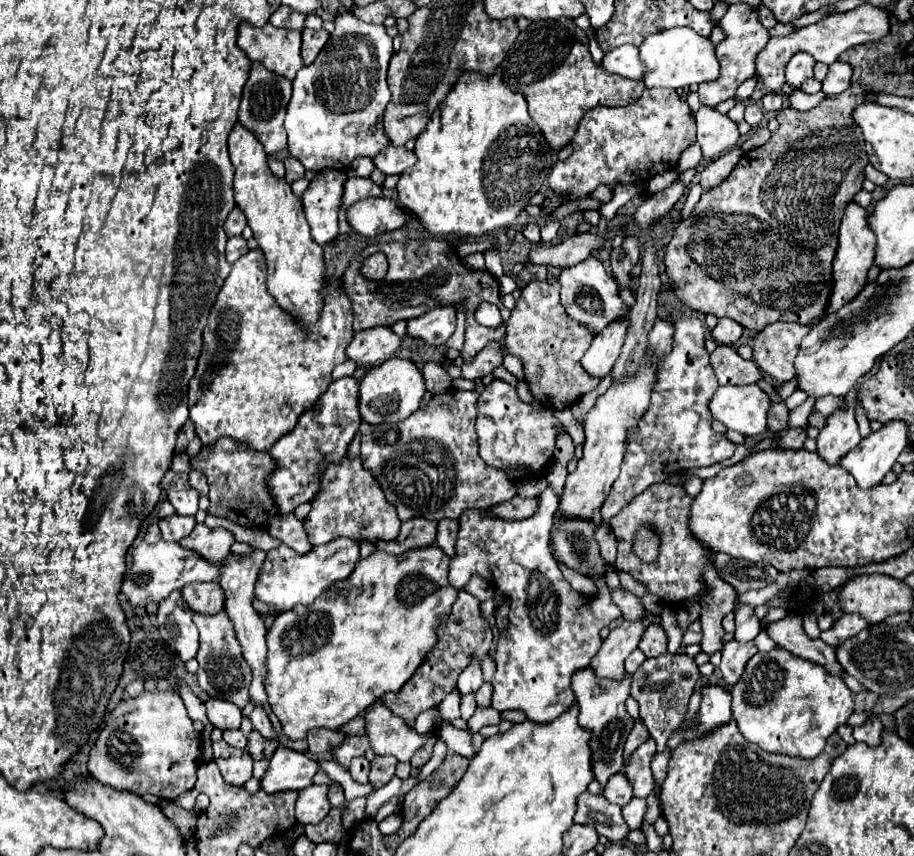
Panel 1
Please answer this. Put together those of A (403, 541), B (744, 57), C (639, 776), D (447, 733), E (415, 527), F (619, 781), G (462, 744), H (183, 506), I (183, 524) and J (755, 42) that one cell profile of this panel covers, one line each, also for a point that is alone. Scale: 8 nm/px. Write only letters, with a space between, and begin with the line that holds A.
A E
B J
C
D G
F
H
I

